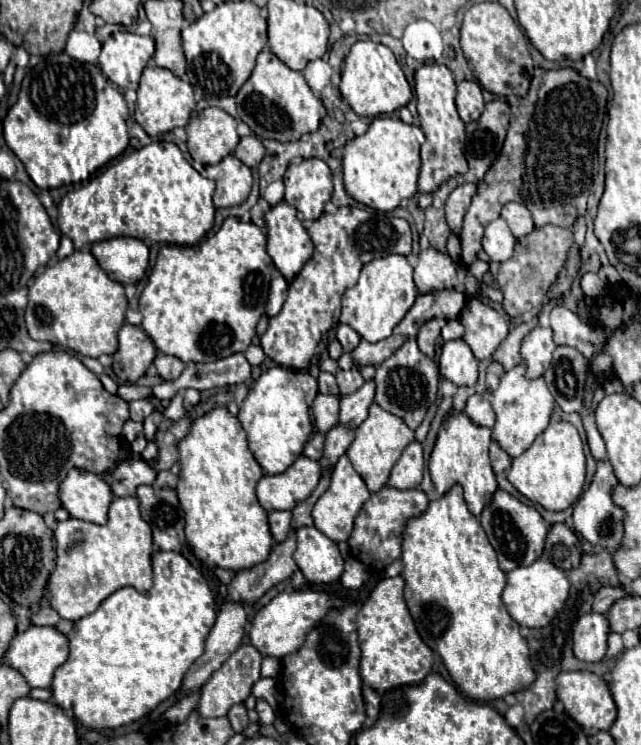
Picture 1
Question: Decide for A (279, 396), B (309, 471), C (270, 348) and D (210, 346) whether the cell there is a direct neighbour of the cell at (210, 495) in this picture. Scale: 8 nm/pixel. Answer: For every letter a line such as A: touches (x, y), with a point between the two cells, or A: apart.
A: touches (248, 446)
B: touches (257, 495)
C: apart
D: apart

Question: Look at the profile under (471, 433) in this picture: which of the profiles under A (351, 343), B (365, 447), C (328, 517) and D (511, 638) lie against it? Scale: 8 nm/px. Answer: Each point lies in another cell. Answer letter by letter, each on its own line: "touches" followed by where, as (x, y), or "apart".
A: apart
B: apart
C: apart
D: touches (463, 498)

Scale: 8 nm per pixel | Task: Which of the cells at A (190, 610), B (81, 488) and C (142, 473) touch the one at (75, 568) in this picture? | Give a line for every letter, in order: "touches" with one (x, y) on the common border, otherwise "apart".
A: touches (125, 586)
B: touches (94, 522)
C: touches (124, 496)

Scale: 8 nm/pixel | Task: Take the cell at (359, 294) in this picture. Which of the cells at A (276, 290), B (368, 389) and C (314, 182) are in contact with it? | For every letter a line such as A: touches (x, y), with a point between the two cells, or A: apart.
A: apart
B: apart
C: apart

